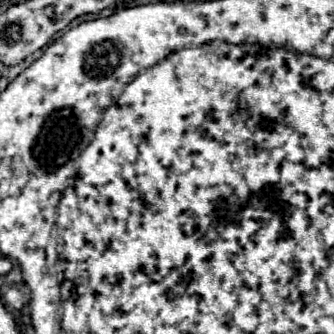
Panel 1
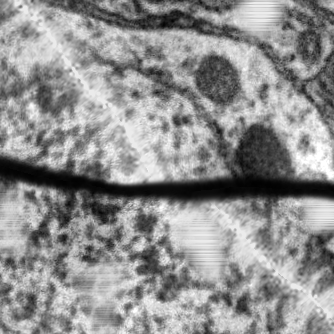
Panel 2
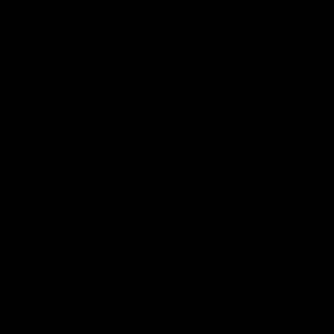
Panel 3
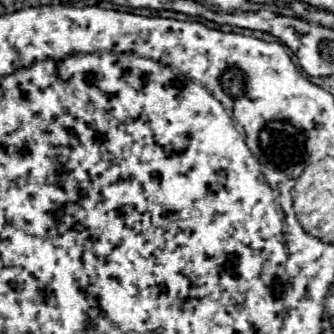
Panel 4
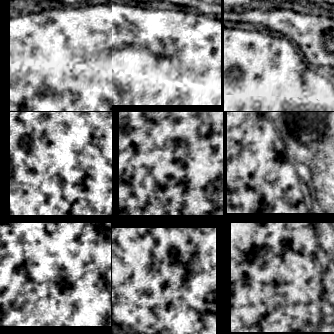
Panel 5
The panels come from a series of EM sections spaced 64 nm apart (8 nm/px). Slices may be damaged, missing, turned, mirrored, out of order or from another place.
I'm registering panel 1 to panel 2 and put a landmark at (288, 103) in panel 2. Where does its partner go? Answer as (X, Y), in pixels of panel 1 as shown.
(30, 86)

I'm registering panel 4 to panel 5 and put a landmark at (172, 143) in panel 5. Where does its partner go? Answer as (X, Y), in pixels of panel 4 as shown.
(147, 153)

